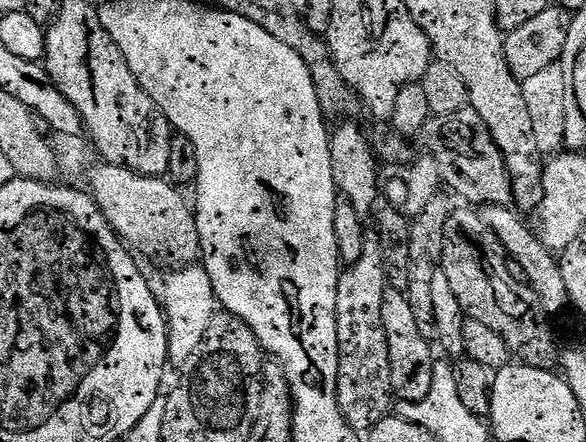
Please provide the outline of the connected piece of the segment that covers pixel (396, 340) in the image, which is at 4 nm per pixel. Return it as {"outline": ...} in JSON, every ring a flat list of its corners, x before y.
{"outline":[[386,288,383,295,383,331,387,331,387,351,391,355,391,387,394,398,397,401,427,399,431,383,435,379,434,346,430,338,419,331,419,322,411,312,411,303,402,290]]}

